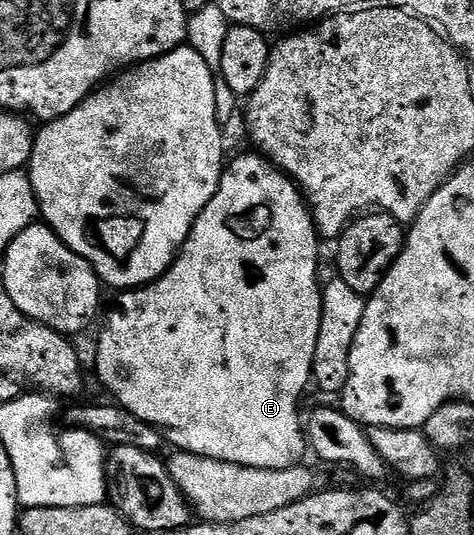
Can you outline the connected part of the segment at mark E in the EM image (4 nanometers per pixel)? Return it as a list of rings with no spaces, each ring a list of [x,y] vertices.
[[[250,153],[251,155],[239,155],[235,160],[226,164],[223,176],[219,182],[219,188],[214,197],[209,201],[209,205],[205,205],[205,209],[197,217],[197,221],[193,225],[193,229],[189,233],[189,237],[184,241],[182,247],[179,248],[178,255],[175,256],[174,263],[167,268],[166,273],[155,282],[147,284],[146,287],[136,287],[127,289],[122,292],[123,295],[119,299],[119,304],[111,311],[111,316],[107,319],[107,324],[103,327],[103,332],[99,335],[99,352],[95,355],[95,367],[99,370],[99,379],[115,394],[114,402],[125,410],[131,411],[141,421],[145,421],[151,427],[158,427],[163,432],[166,442],[172,443],[172,448],[180,451],[188,451],[194,455],[201,457],[209,457],[217,461],[229,461],[233,465],[241,465],[242,467],[252,467],[253,469],[289,469],[290,467],[300,466],[304,462],[303,454],[308,454],[309,444],[305,438],[305,423],[299,419],[299,398],[303,395],[303,390],[312,382],[312,371],[314,369],[314,353],[317,352],[318,334],[321,333],[321,321],[323,320],[323,287],[319,283],[319,243],[321,244],[321,236],[315,230],[315,221],[311,218],[311,209],[307,205],[306,199],[303,198],[303,192],[300,191],[298,185],[291,180],[287,174],[274,163],[263,158],[258,153]]]

